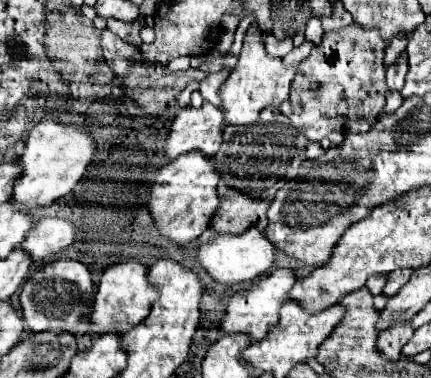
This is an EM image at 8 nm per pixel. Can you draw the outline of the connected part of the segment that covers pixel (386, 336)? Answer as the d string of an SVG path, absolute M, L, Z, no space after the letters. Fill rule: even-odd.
M398 321L380 333L378 347L386 355L386 359L398 359L404 343L408 343L408 339L412 339L412 335L414 335L412 323Z

